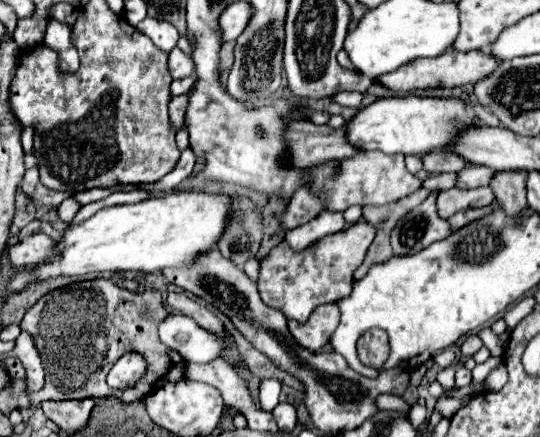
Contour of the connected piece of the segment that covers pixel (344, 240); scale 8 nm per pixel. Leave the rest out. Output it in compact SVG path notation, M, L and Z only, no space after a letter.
M358 221L336 235L328 235L304 251L292 251L286 241L272 247L270 253L260 261L260 277L256 281L258 291L268 307L280 309L286 319L306 323L310 313L318 305L338 303L352 293L354 271L362 265L368 247L376 237L376 225Z

